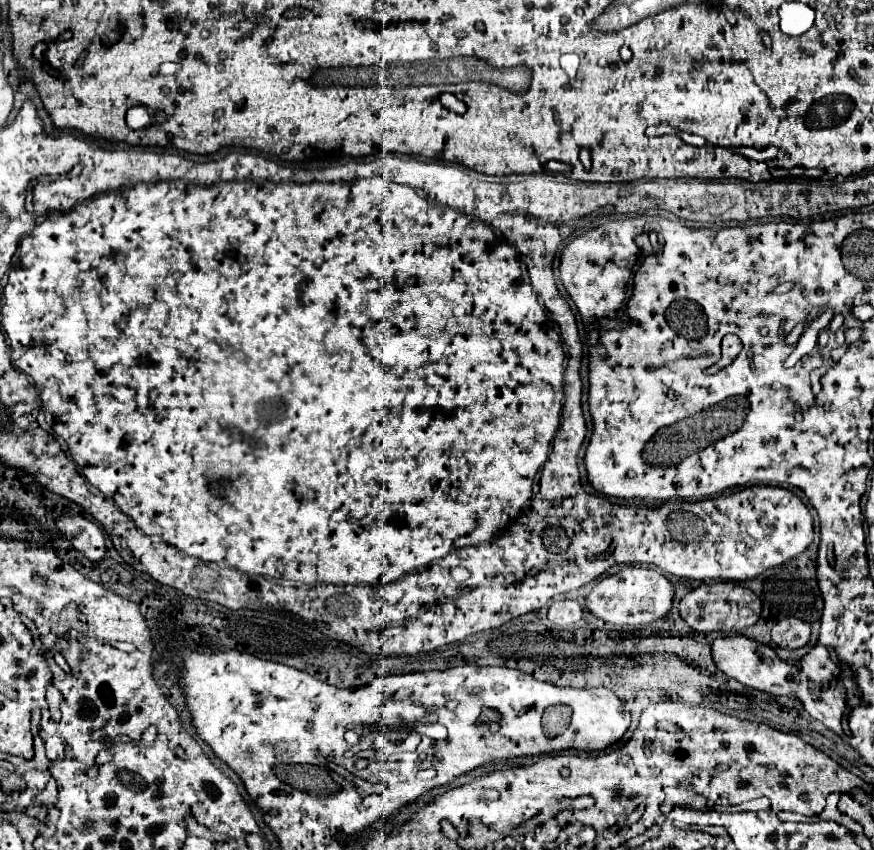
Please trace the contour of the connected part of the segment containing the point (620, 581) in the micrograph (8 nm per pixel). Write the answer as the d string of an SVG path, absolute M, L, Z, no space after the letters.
M624 567L620 573L604 577L602 581L596 583L596 587L586 595L586 607L588 611L614 625L622 627L632 627L632 629L646 629L654 621L664 619L674 603L674 585L672 581L658 573L656 569L648 567Z

